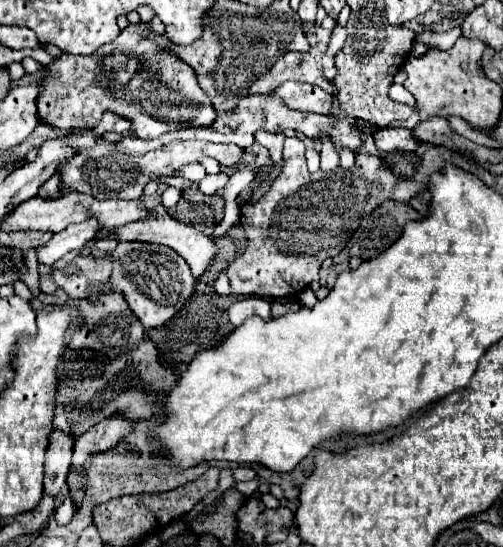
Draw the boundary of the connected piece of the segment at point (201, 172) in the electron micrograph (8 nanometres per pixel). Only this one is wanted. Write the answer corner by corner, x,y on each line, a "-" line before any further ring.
197,163
188,164
184,168
180,168
180,172
176,172
176,176
184,176
191,182
200,182
207,175
205,169

